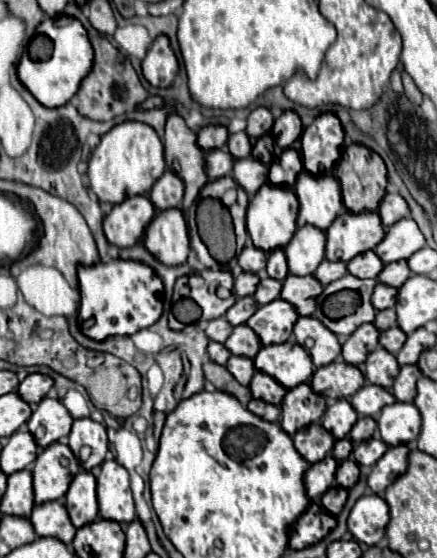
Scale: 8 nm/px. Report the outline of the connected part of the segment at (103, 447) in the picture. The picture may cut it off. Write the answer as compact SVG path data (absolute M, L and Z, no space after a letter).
M82 417L76 419L72 425L72 431L68 435L68 445L74 451L74 455L78 455L78 449L82 445L90 445L92 447L92 455L88 457L88 461L82 463L82 467L86 471L90 471L92 467L100 465L106 459L108 453L108 437L106 437L106 427L90 417Z

